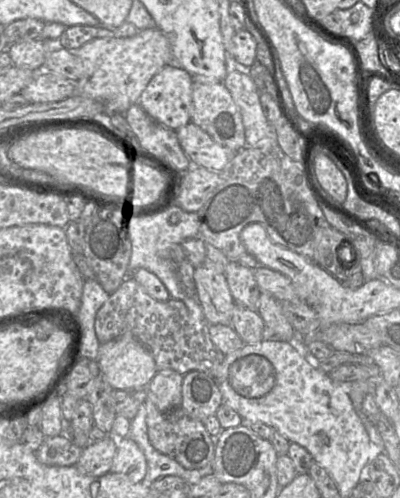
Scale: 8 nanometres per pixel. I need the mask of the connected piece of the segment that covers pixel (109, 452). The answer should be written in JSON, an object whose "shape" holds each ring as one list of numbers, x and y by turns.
{"shape":[[112,433,104,440,84,448,76,467,89,476,102,476,112,471,118,439]]}

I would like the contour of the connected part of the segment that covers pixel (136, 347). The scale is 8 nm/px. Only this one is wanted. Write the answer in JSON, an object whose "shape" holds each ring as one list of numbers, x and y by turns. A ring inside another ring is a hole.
{"shape":[[132,335,101,344,96,361,114,390,147,388,158,372,150,351]]}

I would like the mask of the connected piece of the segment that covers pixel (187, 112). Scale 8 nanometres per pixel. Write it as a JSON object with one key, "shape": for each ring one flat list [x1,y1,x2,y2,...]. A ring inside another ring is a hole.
{"shape":[[171,50,171,62,163,67,148,83,145,90,142,92,138,104,146,111,146,113,158,123,165,127,178,130,182,126,185,126,191,122,191,104,193,95,193,76,187,72,180,65,176,64,172,58]]}

